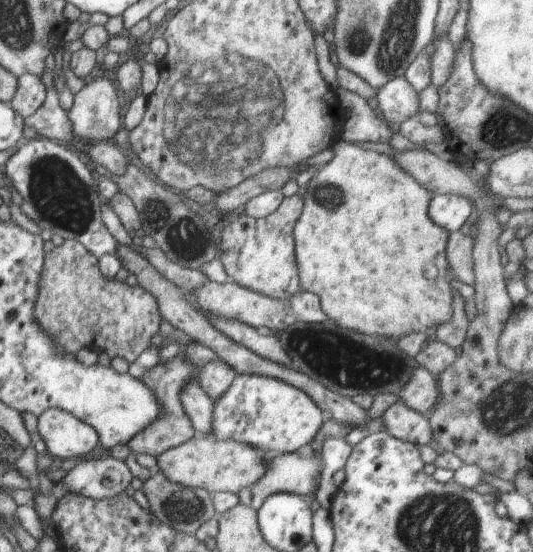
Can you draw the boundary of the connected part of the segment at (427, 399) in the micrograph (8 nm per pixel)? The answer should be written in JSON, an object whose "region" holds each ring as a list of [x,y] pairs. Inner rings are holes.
{"region":[[[423,365],[417,366],[402,389],[406,406],[428,417],[438,403],[438,384],[438,379],[429,370]]]}

